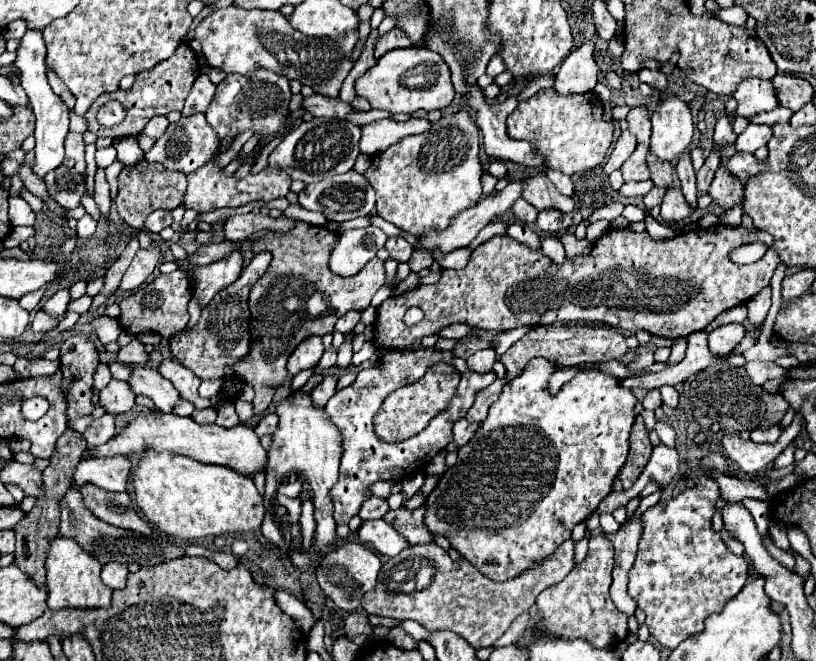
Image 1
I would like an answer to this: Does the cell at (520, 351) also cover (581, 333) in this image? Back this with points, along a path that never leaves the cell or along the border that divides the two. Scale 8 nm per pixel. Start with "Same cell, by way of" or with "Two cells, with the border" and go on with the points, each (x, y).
Same cell, by way of (561, 349)

